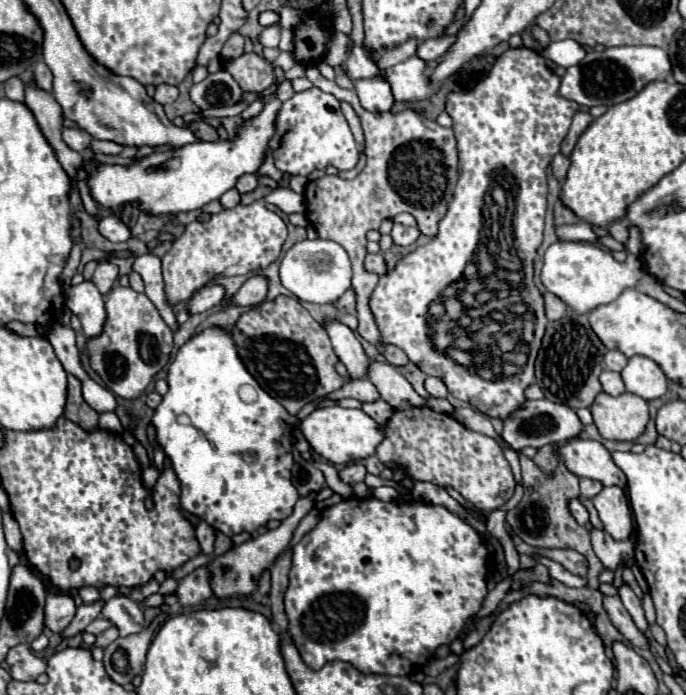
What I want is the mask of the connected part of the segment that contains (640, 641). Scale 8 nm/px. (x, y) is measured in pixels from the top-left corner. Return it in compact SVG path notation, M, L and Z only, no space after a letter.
M604 597L604 609L606 609L610 621L614 623L614 627L624 635L624 639L628 639L634 647L650 649L646 635L634 625L634 621L632 621L630 613L626 611L626 607L622 605L620 597Z

